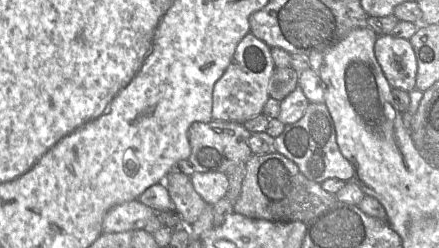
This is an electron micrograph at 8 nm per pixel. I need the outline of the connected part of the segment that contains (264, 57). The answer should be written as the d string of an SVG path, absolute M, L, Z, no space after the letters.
M251 32L238 43L233 57L213 88L212 119L244 123L263 113L263 108L270 98L268 86L276 68L271 47Z

